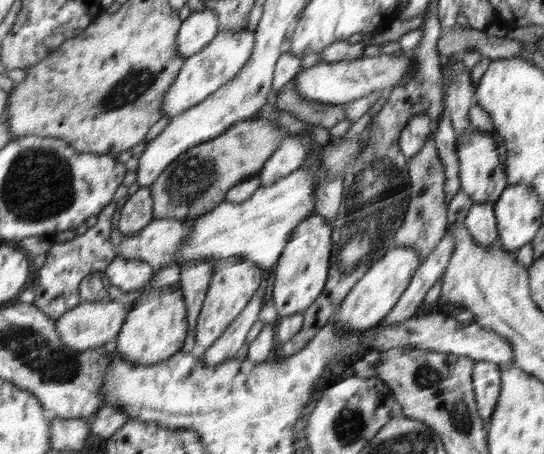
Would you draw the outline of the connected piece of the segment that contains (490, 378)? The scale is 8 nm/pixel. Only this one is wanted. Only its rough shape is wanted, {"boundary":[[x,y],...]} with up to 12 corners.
{"boundary":[[474,361],[478,411],[489,421],[501,395],[500,365]]}

